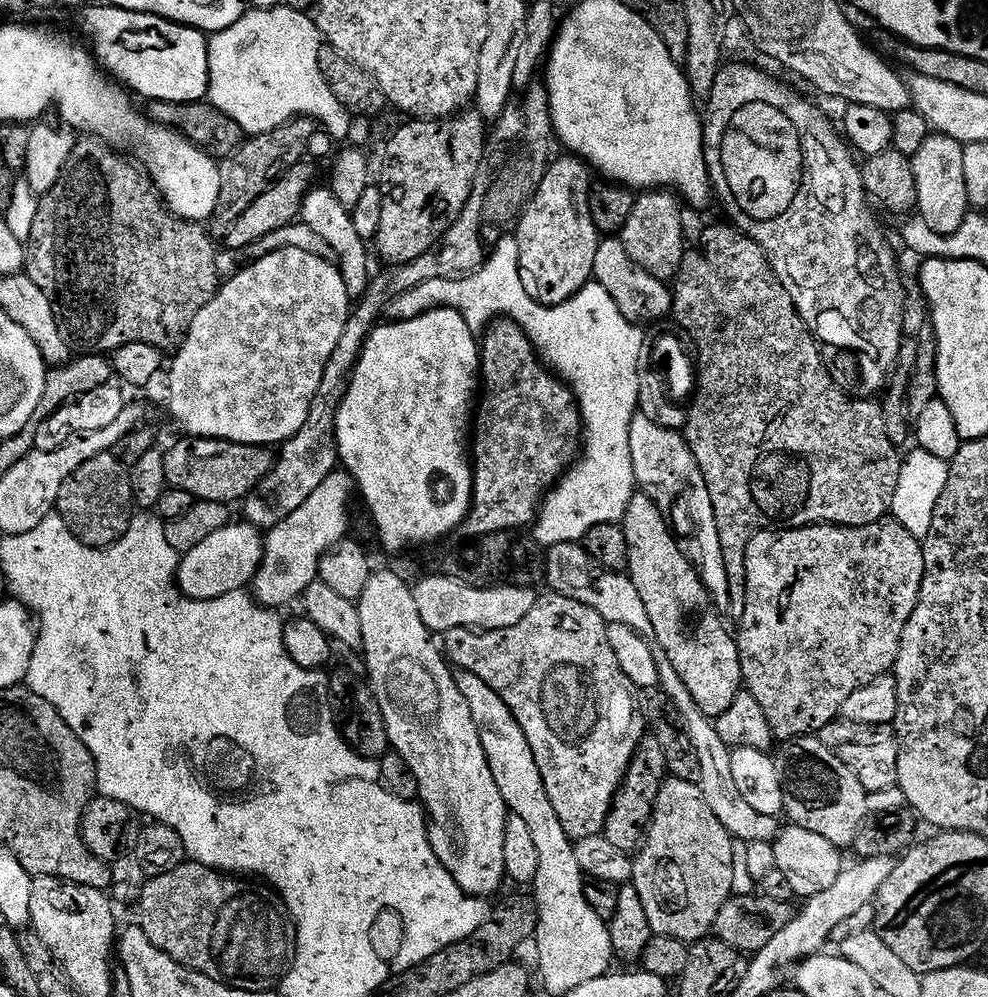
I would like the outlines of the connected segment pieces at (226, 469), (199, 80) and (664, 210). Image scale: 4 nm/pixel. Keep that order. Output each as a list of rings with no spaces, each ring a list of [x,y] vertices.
[[[207,436],[180,438],[172,449],[164,452],[169,488],[186,490],[196,501],[222,502],[229,506],[242,502],[266,478],[274,456],[258,444],[231,444],[228,440],[210,440]]]
[[[111,6],[90,8],[83,15],[84,32],[92,39],[91,51],[99,67],[129,93],[145,96],[148,102],[194,102],[207,97],[210,66],[205,33],[145,12]]]
[[[648,190],[637,195],[636,205],[626,226],[619,232],[619,239],[624,241],[626,252],[642,270],[654,278],[665,282],[675,281],[684,261],[684,212],[680,209],[682,200],[679,195],[668,190]]]

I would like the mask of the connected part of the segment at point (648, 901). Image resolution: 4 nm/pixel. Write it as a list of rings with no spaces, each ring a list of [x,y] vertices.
[[[669,778],[664,781],[664,785],[658,794],[656,805],[652,811],[652,820],[648,823],[648,831],[644,833],[644,843],[640,845],[632,861],[632,879],[630,881],[630,884],[638,890],[643,909],[646,910],[647,921],[650,922],[650,926],[652,927],[653,936],[674,938],[675,940],[681,940],[683,944],[692,946],[697,940],[702,940],[713,935],[716,927],[716,919],[722,910],[722,906],[726,906],[726,902],[732,899],[734,895],[732,890],[734,886],[734,862],[738,855],[738,848],[736,849],[735,847],[737,848],[737,845],[726,830],[726,826],[722,826],[722,822],[718,822],[714,810],[710,810],[710,802],[706,802],[699,784],[691,784],[685,780],[675,778]]]

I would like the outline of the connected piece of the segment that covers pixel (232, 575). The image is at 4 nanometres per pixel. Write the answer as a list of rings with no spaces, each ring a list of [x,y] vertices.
[[[230,522],[222,530],[210,534],[194,550],[183,553],[176,582],[181,592],[191,600],[213,600],[247,589],[256,579],[256,571],[264,557],[264,536],[261,529],[247,522]]]

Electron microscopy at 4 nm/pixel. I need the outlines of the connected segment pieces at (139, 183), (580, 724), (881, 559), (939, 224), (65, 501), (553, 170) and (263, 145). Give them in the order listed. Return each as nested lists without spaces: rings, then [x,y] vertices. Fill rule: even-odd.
[[[99,138],[77,139],[74,150],[64,167],[62,178],[43,197],[40,209],[32,220],[32,229],[26,235],[26,275],[40,287],[46,290],[46,298],[54,306],[54,314],[58,318],[58,326],[67,336],[73,349],[84,354],[111,354],[124,344],[142,342],[161,350],[175,349],[178,340],[188,335],[188,328],[192,320],[220,291],[222,275],[216,265],[216,248],[209,229],[203,223],[195,220],[184,220],[180,216],[174,216],[164,202],[164,197],[156,191],[156,185],[152,183],[152,177],[144,171],[139,163],[133,162],[125,153],[115,149],[111,144],[104,143]],[[168,300],[176,300],[168,308]]]
[[[555,594],[547,595],[541,595],[537,599],[534,610],[530,610],[530,614],[526,614],[526,618],[522,618],[522,622],[518,622],[518,626],[491,630],[455,628],[443,633],[442,648],[447,659],[457,669],[482,678],[482,682],[486,682],[486,686],[490,686],[490,690],[494,690],[494,694],[498,694],[498,698],[502,698],[502,702],[506,702],[506,706],[510,706],[518,726],[522,726],[522,734],[526,734],[526,742],[530,742],[530,750],[534,750],[534,758],[538,762],[538,770],[542,774],[546,794],[550,794],[550,803],[553,804],[554,811],[558,813],[558,822],[562,822],[562,830],[566,830],[566,834],[575,842],[585,840],[591,836],[599,836],[603,833],[616,792],[623,784],[624,776],[627,774],[629,766],[632,765],[634,754],[640,749],[640,743],[645,738],[645,713],[642,711],[642,704],[636,701],[636,695],[638,695],[636,684],[630,682],[630,678],[626,678],[626,670],[622,670],[622,666],[618,666],[614,646],[610,646],[608,623],[598,614],[598,610],[590,610],[590,606],[586,606],[582,602],[574,602],[574,598],[566,598]]]
[[[885,518],[876,524],[861,528],[839,528],[836,524],[812,524],[809,528],[761,530],[750,538],[744,555],[746,606],[744,613],[738,618],[740,632],[735,633],[736,645],[740,651],[743,687],[756,699],[758,706],[762,706],[762,711],[766,713],[766,722],[770,722],[770,730],[777,741],[817,735],[827,724],[833,723],[840,716],[842,702],[846,702],[846,698],[850,698],[854,690],[862,690],[862,686],[874,682],[879,676],[889,675],[895,669],[902,634],[906,630],[906,622],[910,622],[910,614],[914,614],[920,601],[920,587],[923,581],[924,545],[895,518]]]
[[[929,134],[922,147],[910,158],[918,186],[916,208],[919,219],[924,220],[930,230],[935,230],[943,236],[954,234],[954,230],[958,230],[958,226],[962,226],[962,222],[970,214],[970,205],[966,198],[966,170],[962,166],[963,157],[963,144],[949,136]]]
[[[112,452],[90,458],[90,462],[86,462],[86,466],[78,466],[78,470],[74,470],[72,477],[62,486],[55,511],[64,521],[64,526],[86,546],[109,548],[120,541],[132,525],[134,501],[130,469]]]
[[[564,154],[561,160],[553,159],[549,163],[548,173],[520,215],[514,235],[518,242],[522,286],[526,286],[526,294],[540,304],[561,304],[593,283],[594,254],[598,254],[602,239],[602,233],[594,226],[594,218],[590,218],[593,183],[593,169],[583,160]]]
[[[298,116],[266,134],[245,139],[244,145],[233,156],[223,157],[219,161],[222,190],[218,190],[218,206],[210,221],[211,235],[216,238],[227,237],[234,222],[238,222],[238,218],[242,218],[242,214],[246,214],[246,210],[250,210],[250,206],[258,202],[258,198],[262,198],[262,194],[266,194],[266,190],[270,190],[270,186],[275,184],[285,172],[290,171],[295,164],[301,163],[308,156],[310,138],[314,138],[317,131],[318,125],[311,116]]]

